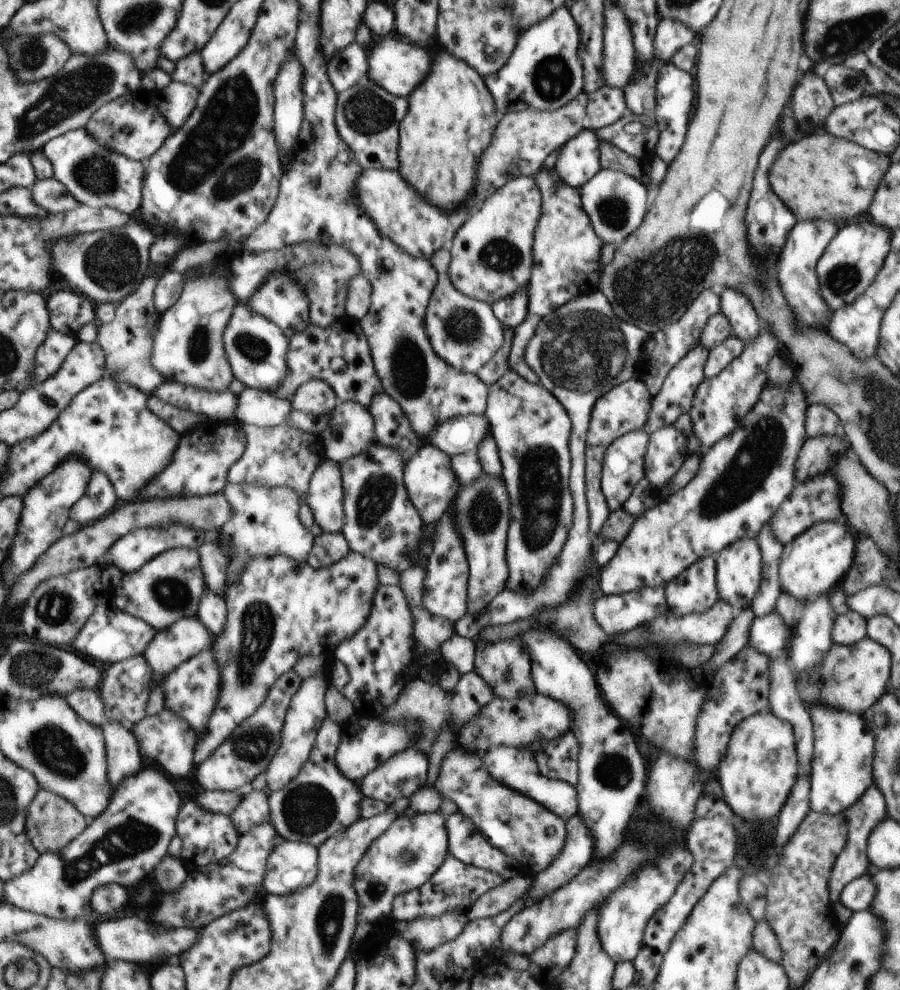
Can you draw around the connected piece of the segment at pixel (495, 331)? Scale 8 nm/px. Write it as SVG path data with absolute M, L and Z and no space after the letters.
M442 248L432 254L429 262L437 273L436 288L430 296L424 318L425 330L432 350L450 368L469 375L478 374L478 371L503 346L503 326L494 316L490 304L465 296L454 288L449 276L451 252Z

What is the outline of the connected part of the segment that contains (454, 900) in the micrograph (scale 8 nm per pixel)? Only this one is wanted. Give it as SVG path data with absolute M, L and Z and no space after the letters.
M448 855L440 869L423 886L396 896L392 904L390 918L410 922L416 918L438 918L444 912L458 912L465 915L471 910L474 902L494 888L504 884L504 878L494 872L464 864L454 856Z

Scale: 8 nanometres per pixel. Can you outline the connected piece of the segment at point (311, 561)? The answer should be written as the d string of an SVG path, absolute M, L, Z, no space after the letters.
M322 534L314 538L312 552L308 554L307 564L314 570L328 568L340 562L350 552L346 538L341 534Z

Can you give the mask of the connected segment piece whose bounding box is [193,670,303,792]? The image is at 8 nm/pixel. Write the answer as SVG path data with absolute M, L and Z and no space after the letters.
M290 670L280 676L272 686L266 702L244 722L224 744L218 747L204 763L193 772L202 789L218 792L236 792L250 787L256 776L263 774L271 765L272 756L280 748L280 736L284 728L284 718L292 698L298 692L303 680Z

